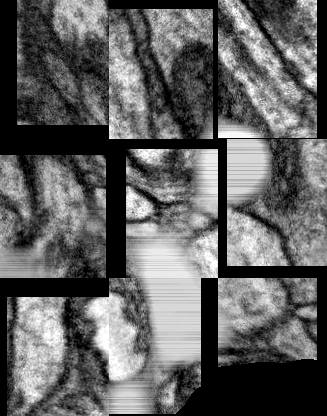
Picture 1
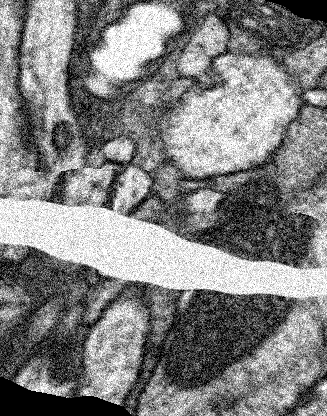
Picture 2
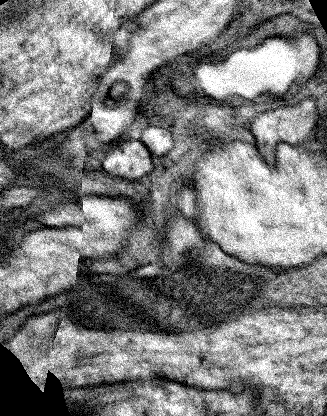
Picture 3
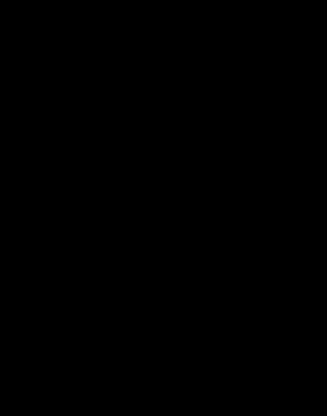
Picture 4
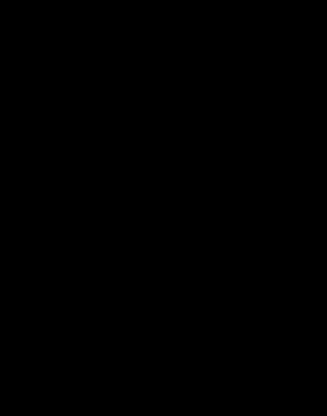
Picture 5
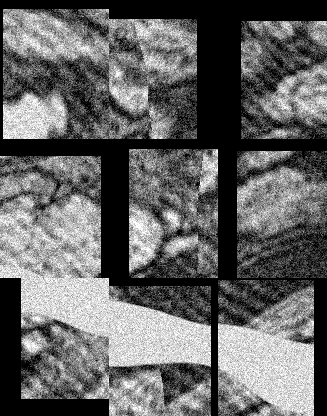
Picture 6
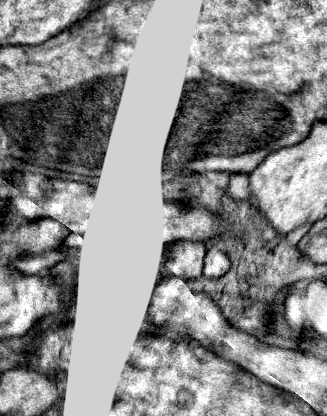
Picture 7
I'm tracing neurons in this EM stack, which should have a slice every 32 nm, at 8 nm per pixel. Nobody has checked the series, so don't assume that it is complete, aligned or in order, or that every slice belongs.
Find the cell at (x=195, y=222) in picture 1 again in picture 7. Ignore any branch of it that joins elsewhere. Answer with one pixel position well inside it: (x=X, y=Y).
(x=238, y=187)

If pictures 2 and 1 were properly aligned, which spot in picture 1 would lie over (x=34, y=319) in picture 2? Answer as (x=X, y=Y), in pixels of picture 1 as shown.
(x=59, y=83)

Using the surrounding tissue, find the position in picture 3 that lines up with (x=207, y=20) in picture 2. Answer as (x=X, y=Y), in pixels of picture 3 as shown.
(x=303, y=101)

